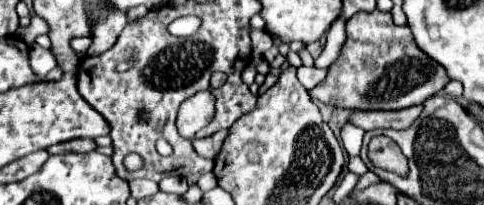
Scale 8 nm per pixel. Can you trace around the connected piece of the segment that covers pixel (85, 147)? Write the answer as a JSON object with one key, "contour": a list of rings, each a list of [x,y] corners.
{"contour":[[[77,139],[77,141],[51,145],[47,151],[51,155],[59,155],[59,153],[91,153],[95,149],[97,149],[97,143],[93,139]]]}

